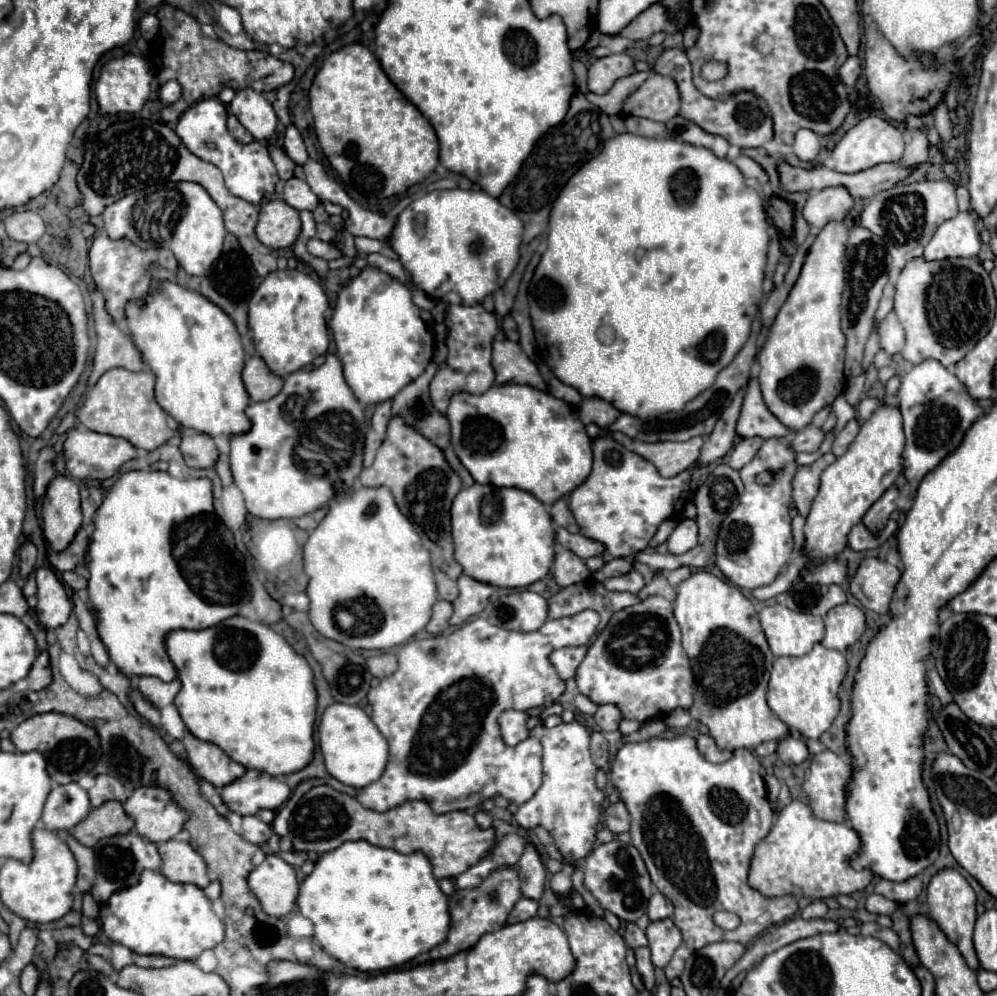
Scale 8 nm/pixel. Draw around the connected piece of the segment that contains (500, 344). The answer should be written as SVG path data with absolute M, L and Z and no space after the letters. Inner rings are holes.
M495 341L493 343L493 367L495 367L495 383L525 383L525 385L531 385L531 387L537 387L541 391L547 391L547 383L545 379L541 377L537 365L523 353L521 345L515 343L515 341Z

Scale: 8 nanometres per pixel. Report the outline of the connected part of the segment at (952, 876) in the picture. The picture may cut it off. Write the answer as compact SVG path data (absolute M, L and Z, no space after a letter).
M943 869L943 871L939 871L931 879L931 883L927 887L927 905L929 905L931 919L947 935L947 939L957 945L957 949L965 957L967 965L973 971L977 971L979 969L979 959L977 959L975 947L971 943L971 935L973 935L973 927L975 927L975 917L977 917L975 915L975 891L967 883L967 879L961 873L957 873L955 869Z

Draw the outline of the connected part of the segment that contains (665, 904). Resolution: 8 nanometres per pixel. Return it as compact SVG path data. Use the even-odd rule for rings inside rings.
M653 893L651 899L649 899L649 911L647 911L649 919L651 921L659 921L659 919L665 919L665 917L671 917L673 915L673 907L671 907L671 901L663 895L663 893Z

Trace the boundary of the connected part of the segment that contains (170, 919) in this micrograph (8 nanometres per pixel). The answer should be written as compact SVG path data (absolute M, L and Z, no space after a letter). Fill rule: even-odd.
M143 871L135 887L115 891L99 911L101 931L113 941L139 955L165 955L175 959L197 959L203 949L223 941L225 923L213 913L203 889L191 883L171 883L159 871Z

